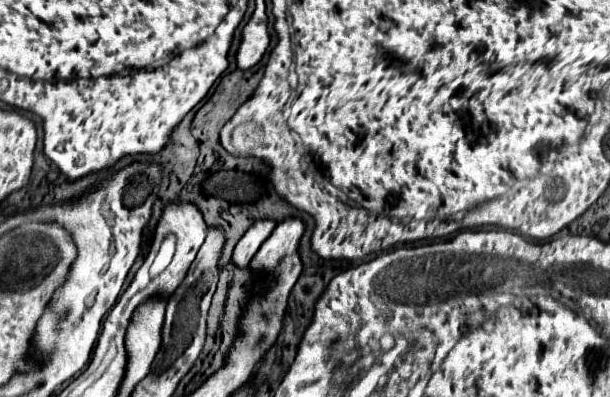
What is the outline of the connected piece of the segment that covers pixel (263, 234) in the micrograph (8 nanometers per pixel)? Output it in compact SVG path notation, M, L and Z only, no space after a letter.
M259 220L259 222L255 222L247 230L247 234L237 242L237 246L233 250L233 264L237 268L247 268L251 258L261 248L263 240L267 240L267 236L273 232L273 228L275 228L273 220Z

